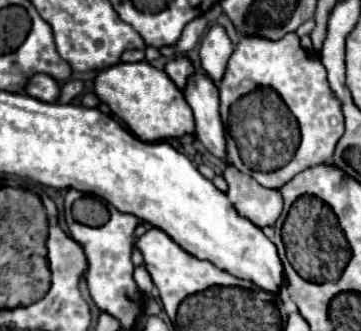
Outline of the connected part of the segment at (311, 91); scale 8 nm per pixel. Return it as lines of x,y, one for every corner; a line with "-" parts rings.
289,34
283,40
271,42
261,38
241,38
233,56
229,58
227,72
219,84
221,94
221,116
227,116
229,104
237,100
237,96
243,96
245,92
253,92
253,88
269,86
273,88
287,104
287,108
297,116
297,122
301,124
301,144
297,148
293,160
285,166
273,172
249,172
245,164
238,160
238,149
234,140
227,137
227,156
235,168
241,172
253,176
261,186
265,188
281,188
289,180
293,180
293,174
299,170
307,170
311,166
325,164
329,156
333,154
333,148
337,140
343,136
343,116
341,116
341,100
331,92
327,82
327,70
321,64
321,60
313,54
301,48
299,36

